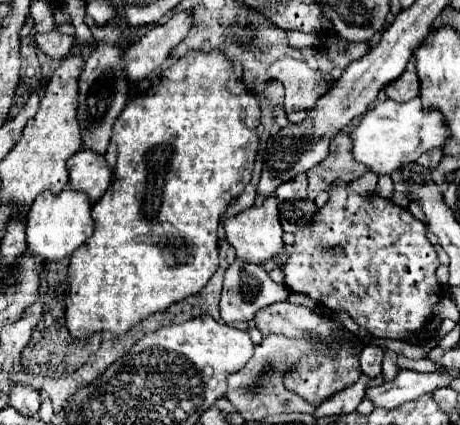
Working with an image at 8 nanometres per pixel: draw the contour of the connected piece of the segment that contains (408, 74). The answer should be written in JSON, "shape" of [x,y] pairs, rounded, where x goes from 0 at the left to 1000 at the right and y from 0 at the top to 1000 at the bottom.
{"shape":[[[891,144],[883,167],[861,191],[852,191],[848,200],[835,205],[835,219],[857,238],[891,238],[891,233],[909,228],[913,191],[904,176],[904,148]]]}

